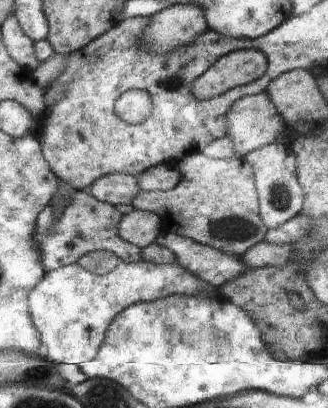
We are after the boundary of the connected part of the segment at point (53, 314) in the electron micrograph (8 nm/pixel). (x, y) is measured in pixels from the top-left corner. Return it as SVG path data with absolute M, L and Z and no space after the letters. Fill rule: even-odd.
M142 259L138 263L126 263L119 260L118 265L108 275L94 275L74 263L46 273L38 287L32 289L28 297L28 309L40 333L40 341L48 351L46 357L50 361L80 365L96 357L110 321L118 313L122 313L124 307L136 301L154 301L166 295L170 297L170 293L190 297L202 291L218 294L216 288L194 277L188 269L176 262L156 264Z

